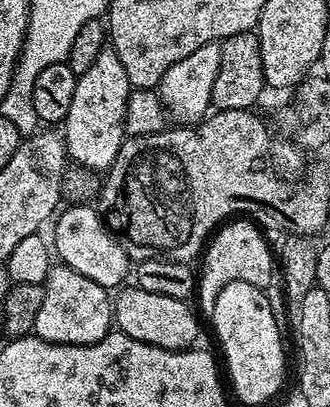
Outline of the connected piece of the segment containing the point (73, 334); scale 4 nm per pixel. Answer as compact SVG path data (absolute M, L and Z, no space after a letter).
M52 267L43 289L45 290L45 302L41 302L41 310L37 314L33 332L45 342L92 344L105 338L107 333L112 331L113 304L109 299L108 289L97 286L97 282L85 278L85 274L77 274L77 270L72 268Z

